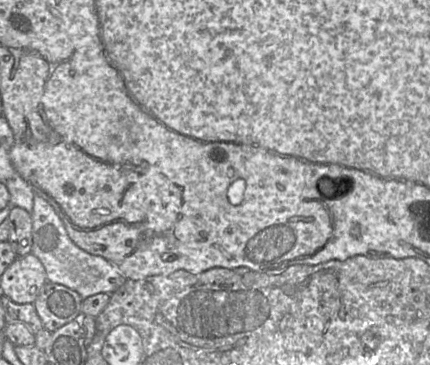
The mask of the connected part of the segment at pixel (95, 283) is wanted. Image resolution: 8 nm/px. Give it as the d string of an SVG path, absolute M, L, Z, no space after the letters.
M39 195L34 196L32 218L32 250L43 264L47 283L65 286L77 292L83 300L99 294L113 294L127 281L124 275L106 259L89 254L77 247L69 238L66 228L52 208L52 206Z

